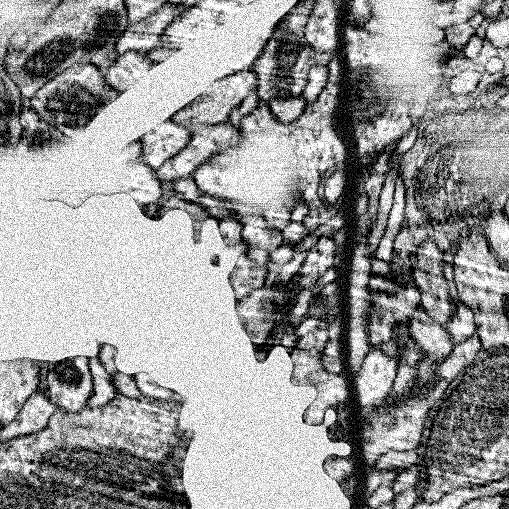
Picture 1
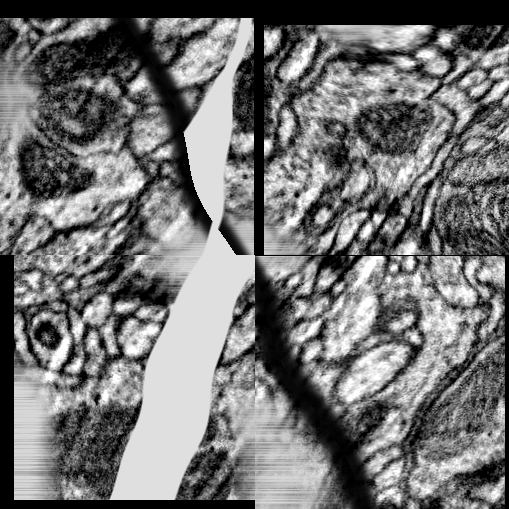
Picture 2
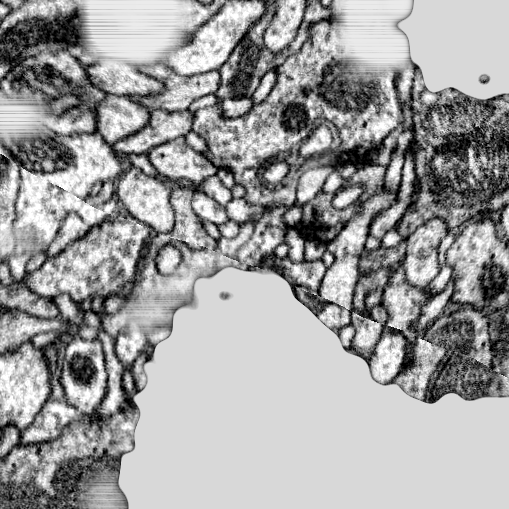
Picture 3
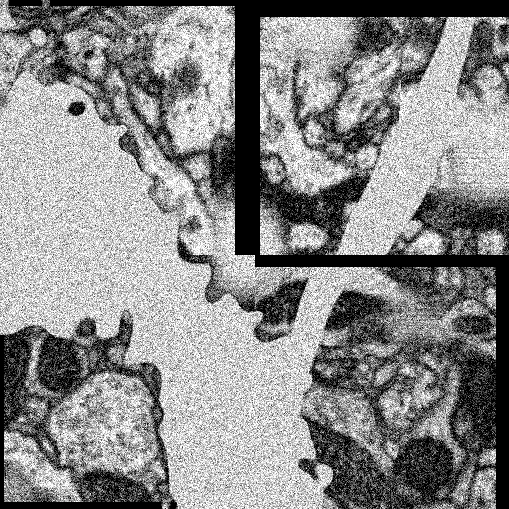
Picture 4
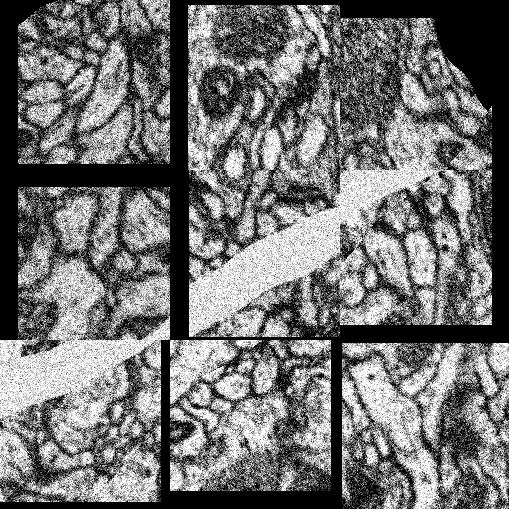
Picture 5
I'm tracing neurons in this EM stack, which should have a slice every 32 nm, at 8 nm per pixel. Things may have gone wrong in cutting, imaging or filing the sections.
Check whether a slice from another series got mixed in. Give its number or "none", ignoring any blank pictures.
4

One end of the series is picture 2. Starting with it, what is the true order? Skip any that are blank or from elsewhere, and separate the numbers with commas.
2, 3, 1, 5

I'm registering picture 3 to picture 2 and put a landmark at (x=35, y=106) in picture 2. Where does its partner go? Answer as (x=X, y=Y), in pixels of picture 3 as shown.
(x=6, y=80)

